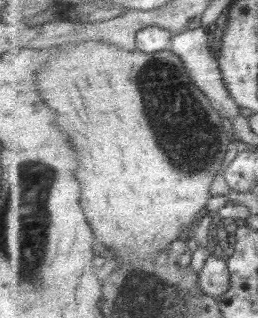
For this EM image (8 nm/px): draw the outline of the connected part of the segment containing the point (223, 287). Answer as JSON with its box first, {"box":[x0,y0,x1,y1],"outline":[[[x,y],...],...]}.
{"box":[200,255,232,297],"outline":[[[212,255],[208,258],[208,264],[205,266],[205,269],[200,272],[202,291],[213,297],[224,297],[232,288],[232,274],[227,255]]]}

